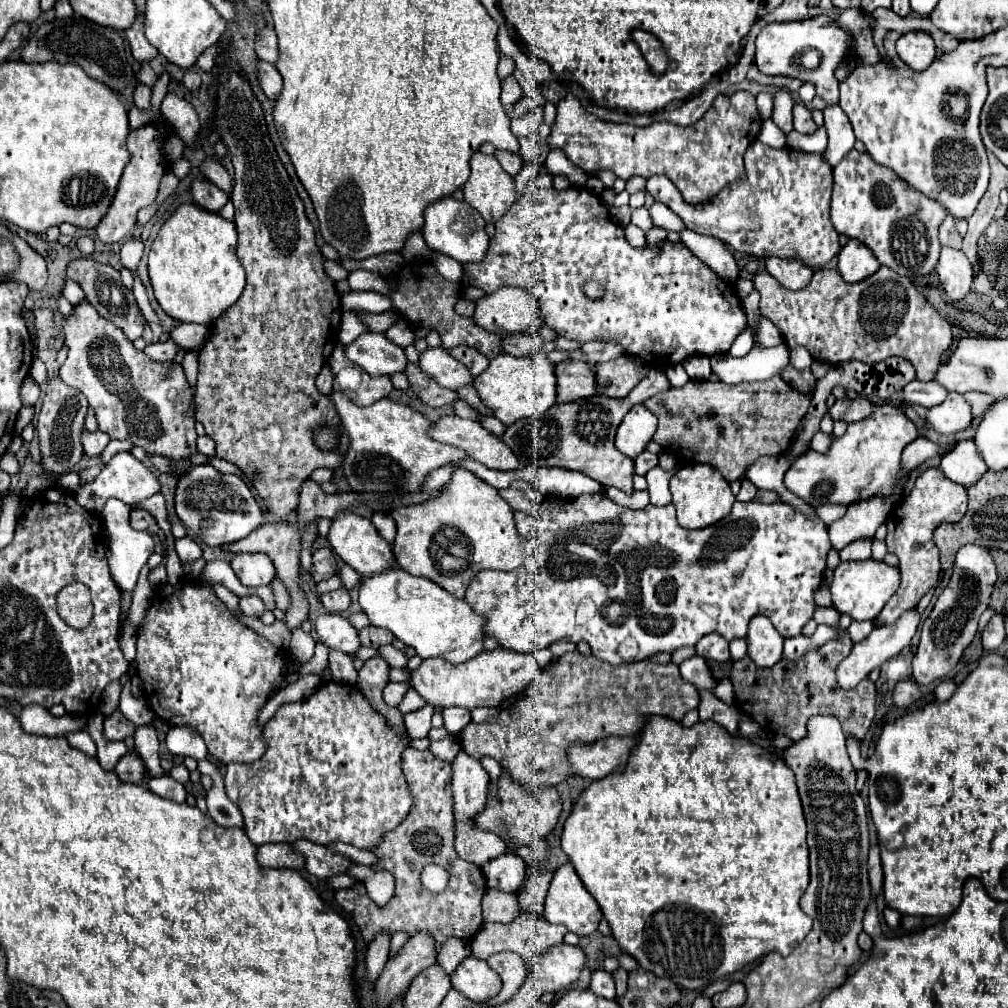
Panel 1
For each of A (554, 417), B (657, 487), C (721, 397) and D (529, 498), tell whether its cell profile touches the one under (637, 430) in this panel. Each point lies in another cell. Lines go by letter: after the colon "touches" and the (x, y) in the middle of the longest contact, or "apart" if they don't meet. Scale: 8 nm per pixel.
A: touches (617, 429)
B: apart
C: touches (655, 416)
D: apart

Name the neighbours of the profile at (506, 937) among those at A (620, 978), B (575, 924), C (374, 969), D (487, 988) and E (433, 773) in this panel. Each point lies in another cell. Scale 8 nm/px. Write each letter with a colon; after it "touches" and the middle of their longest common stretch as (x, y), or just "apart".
A: apart
B: touches (555, 923)
C: apart
D: touches (478, 957)
E: touches (477, 931)

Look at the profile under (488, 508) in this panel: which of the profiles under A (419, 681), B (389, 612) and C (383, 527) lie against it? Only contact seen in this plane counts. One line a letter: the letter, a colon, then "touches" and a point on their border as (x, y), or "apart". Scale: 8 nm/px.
A: apart
B: touches (430, 580)
C: touches (396, 526)

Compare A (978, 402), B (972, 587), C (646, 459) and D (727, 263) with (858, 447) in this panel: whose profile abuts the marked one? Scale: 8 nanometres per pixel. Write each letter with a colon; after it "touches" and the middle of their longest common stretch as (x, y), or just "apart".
A: apart
B: apart
C: apart
D: apart

